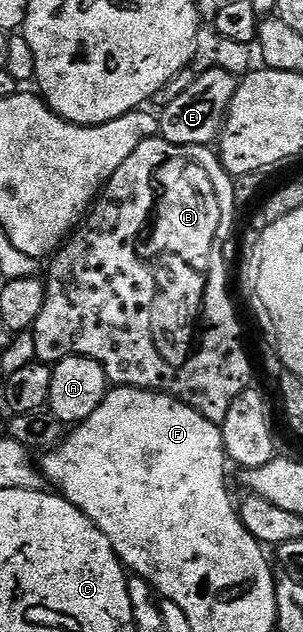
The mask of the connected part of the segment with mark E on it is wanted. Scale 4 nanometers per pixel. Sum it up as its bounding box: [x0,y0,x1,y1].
[160,67,238,147]

